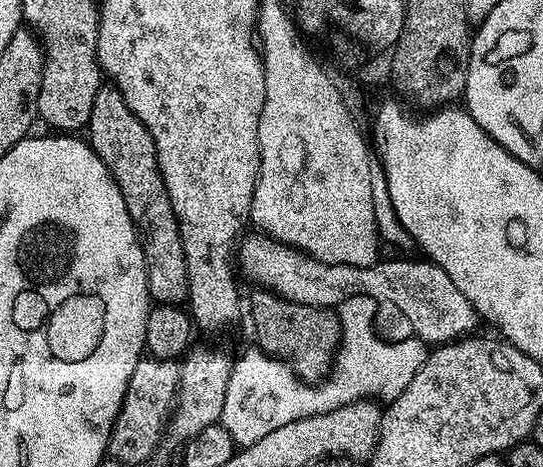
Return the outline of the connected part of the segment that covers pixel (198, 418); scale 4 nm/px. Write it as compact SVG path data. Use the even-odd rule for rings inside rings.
M193 348L179 362L180 389L176 393L176 404L168 423L167 432L177 443L190 440L198 431L217 424L222 415L222 403L226 399L226 387L230 383L233 358L216 349Z

